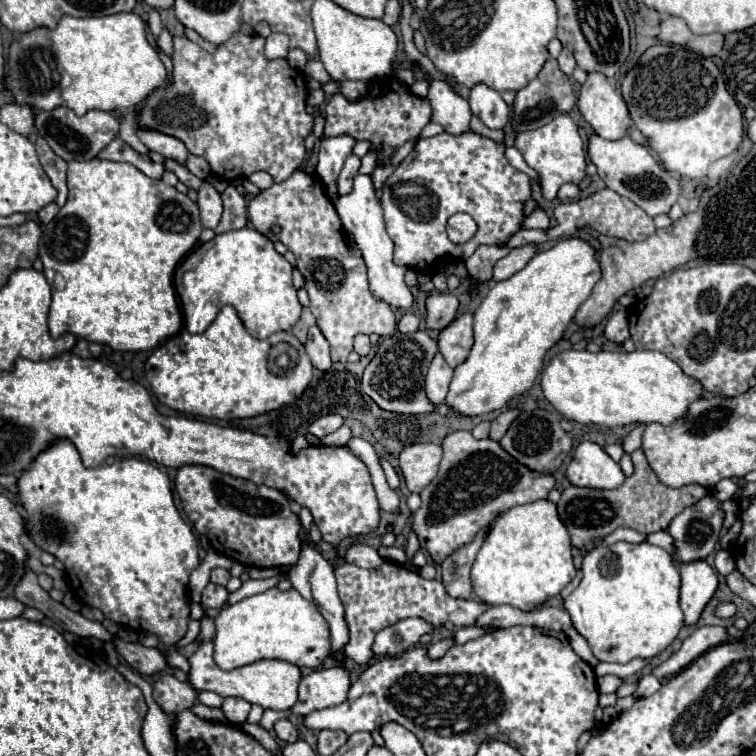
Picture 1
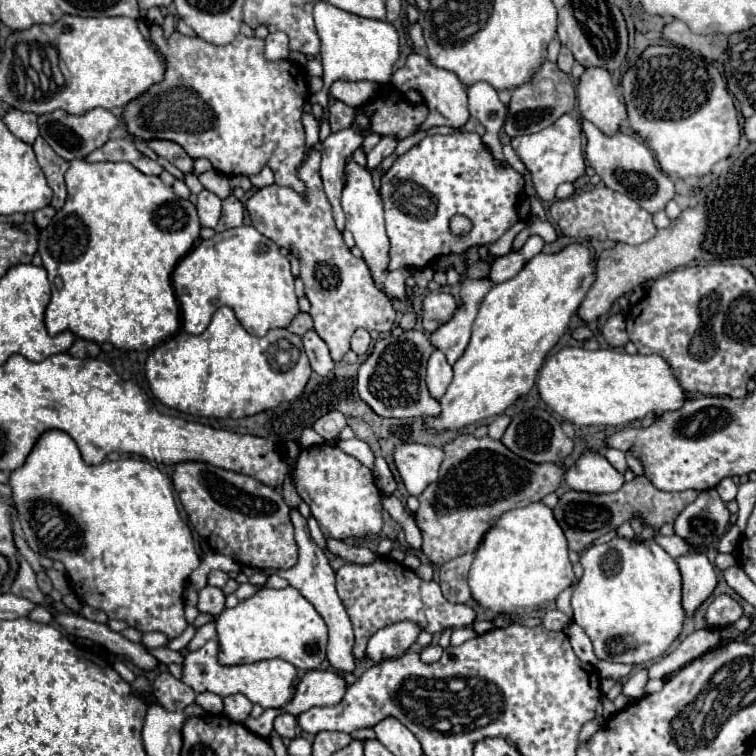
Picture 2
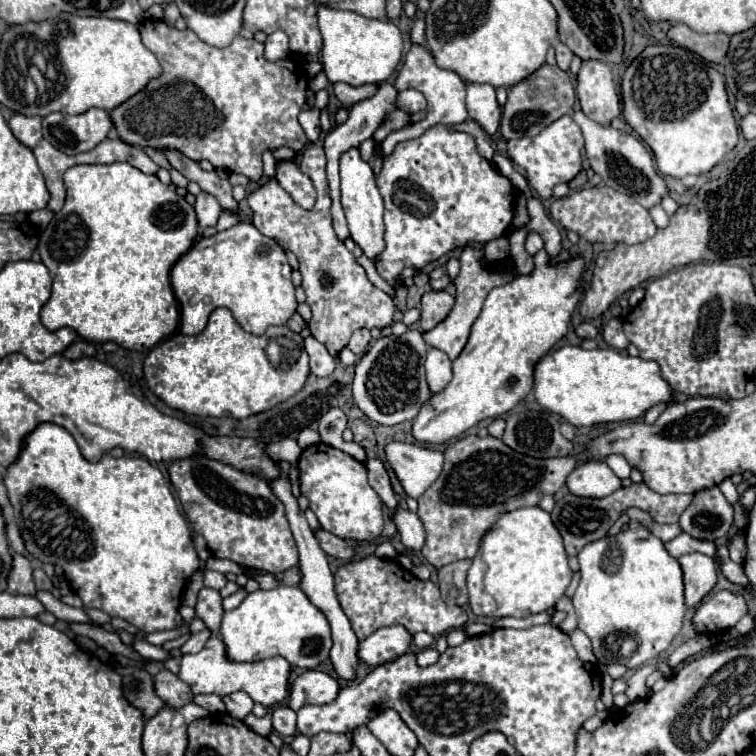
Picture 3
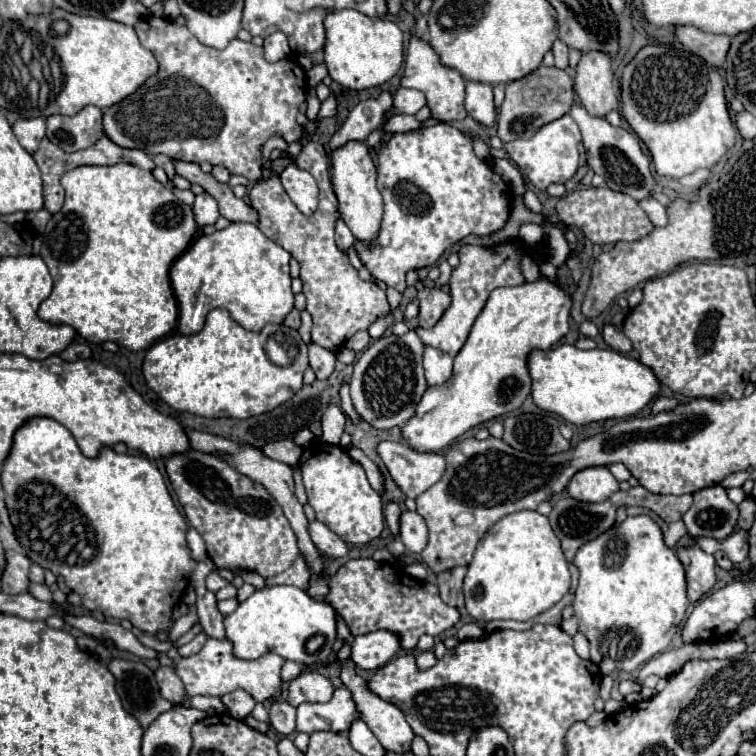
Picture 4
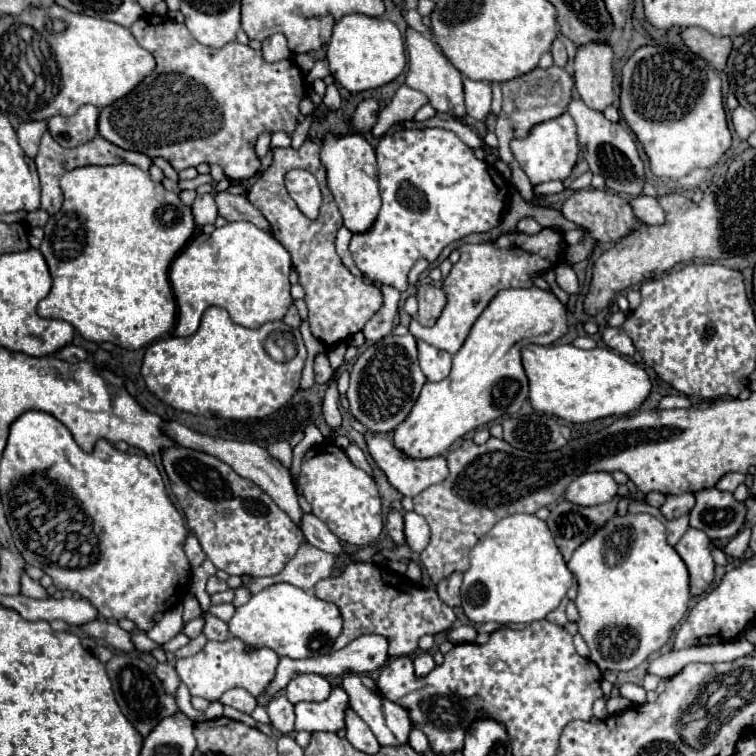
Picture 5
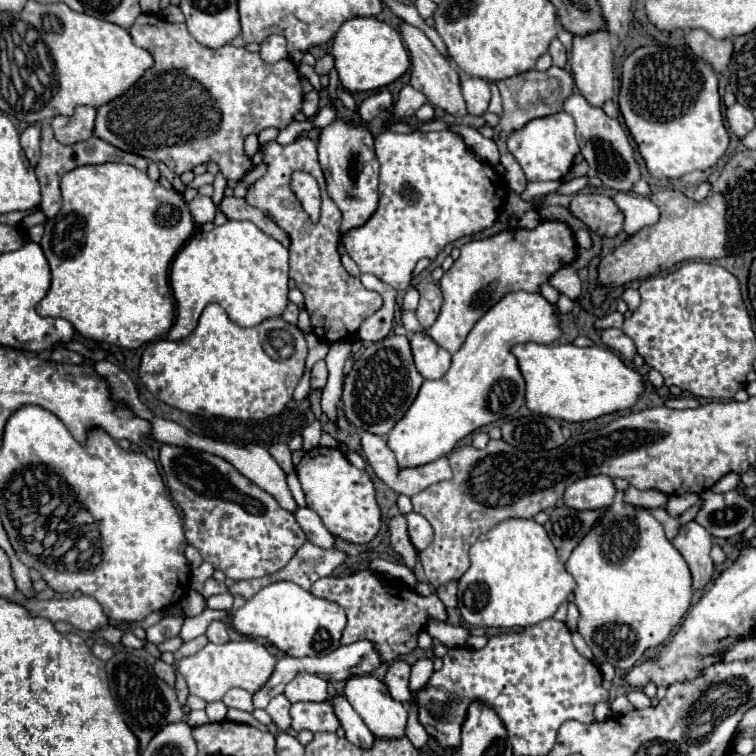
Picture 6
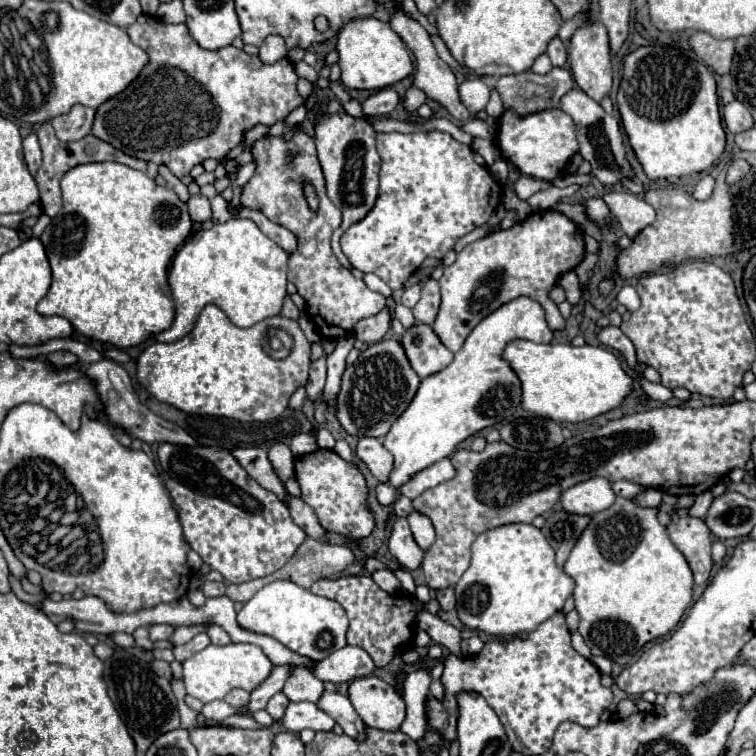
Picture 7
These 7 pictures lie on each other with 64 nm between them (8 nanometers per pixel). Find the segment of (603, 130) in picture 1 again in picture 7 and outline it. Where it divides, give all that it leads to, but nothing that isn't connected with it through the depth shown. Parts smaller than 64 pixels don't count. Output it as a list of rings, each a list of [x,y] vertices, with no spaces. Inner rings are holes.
[[[594,20],[582,28],[578,28],[568,44],[568,62],[574,74],[576,84],[596,102],[608,96],[612,88],[612,62],[610,62],[610,46],[608,46],[608,32],[600,20]]]

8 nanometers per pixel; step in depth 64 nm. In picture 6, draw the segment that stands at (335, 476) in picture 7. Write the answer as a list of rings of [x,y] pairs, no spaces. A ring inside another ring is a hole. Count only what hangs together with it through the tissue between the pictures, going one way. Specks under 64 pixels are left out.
[[[312,448],[308,458],[296,468],[298,480],[306,494],[306,504],[320,516],[322,524],[332,536],[346,542],[368,544],[380,528],[380,510],[374,498],[374,486],[364,470],[354,468],[338,448]]]

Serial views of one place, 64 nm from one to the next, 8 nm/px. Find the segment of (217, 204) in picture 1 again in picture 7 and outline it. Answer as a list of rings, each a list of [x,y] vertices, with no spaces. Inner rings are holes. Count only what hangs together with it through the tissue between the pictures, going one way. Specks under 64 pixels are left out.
[[[196,194],[196,196],[190,196],[188,200],[188,210],[190,210],[190,216],[192,216],[192,222],[206,222],[212,218],[212,210],[210,210],[210,200],[202,194]]]

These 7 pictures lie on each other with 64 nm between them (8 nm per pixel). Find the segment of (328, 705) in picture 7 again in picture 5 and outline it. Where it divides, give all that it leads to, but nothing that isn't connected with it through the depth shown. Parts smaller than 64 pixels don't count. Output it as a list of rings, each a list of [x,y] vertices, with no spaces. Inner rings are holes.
[[[352,708],[344,710],[344,722],[346,722],[346,738],[354,748],[366,754],[376,754],[380,750],[376,736],[370,732],[368,724]]]

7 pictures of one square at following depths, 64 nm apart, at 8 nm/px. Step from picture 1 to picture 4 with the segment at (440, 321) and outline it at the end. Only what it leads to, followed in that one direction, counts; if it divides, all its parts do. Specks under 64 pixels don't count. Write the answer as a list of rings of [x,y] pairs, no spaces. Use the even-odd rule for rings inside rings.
[[[418,288],[418,302],[420,302],[420,314],[418,324],[422,328],[432,328],[444,314],[444,310],[450,306],[450,294],[440,288]]]

